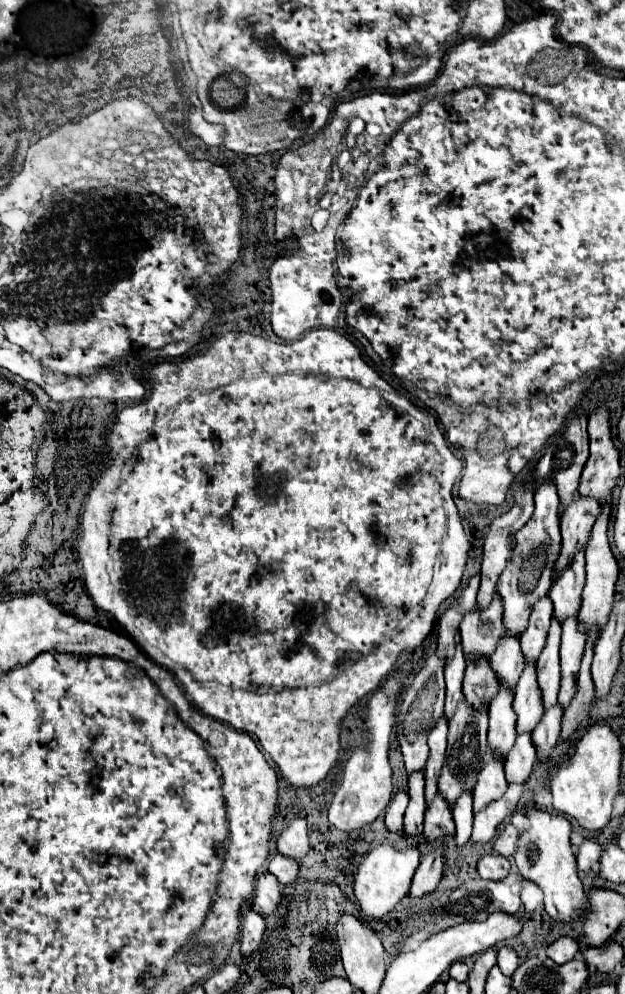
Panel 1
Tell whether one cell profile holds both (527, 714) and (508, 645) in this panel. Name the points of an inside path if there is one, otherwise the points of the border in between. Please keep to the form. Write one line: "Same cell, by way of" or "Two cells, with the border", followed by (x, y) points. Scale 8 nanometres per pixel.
Two cells, with the border (514, 689), (516, 688), (517, 682), (519, 681), (519, 678), (521, 677), (523, 670), (525, 669), (526, 661)

